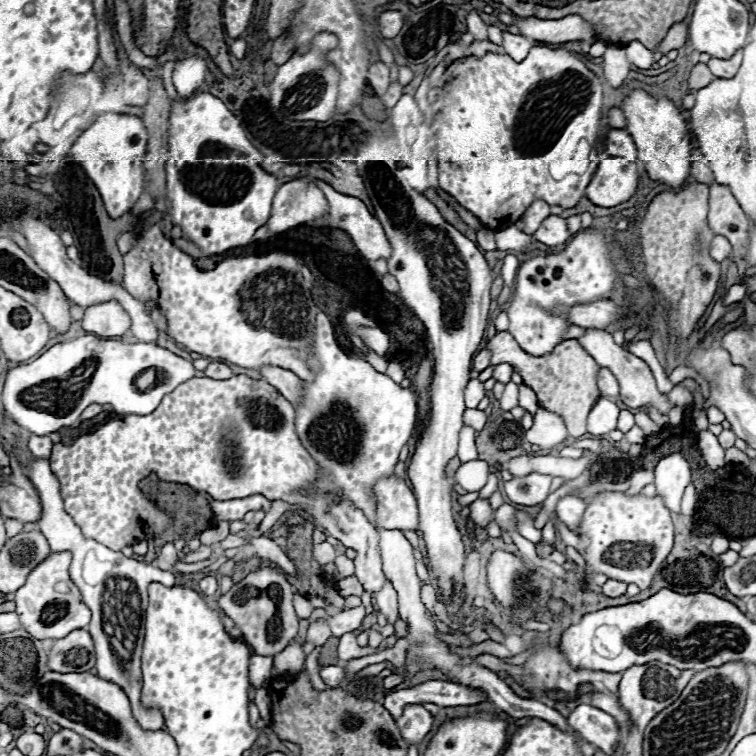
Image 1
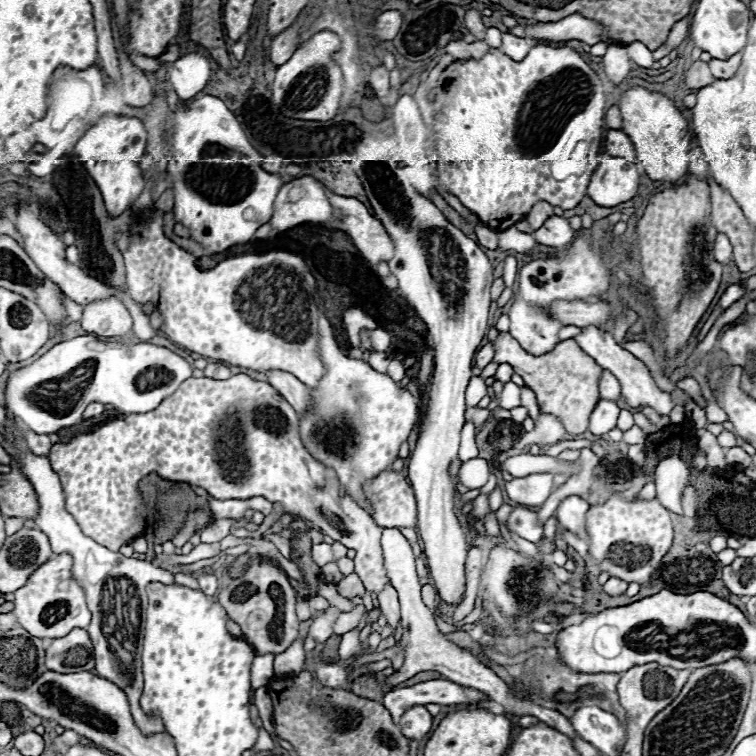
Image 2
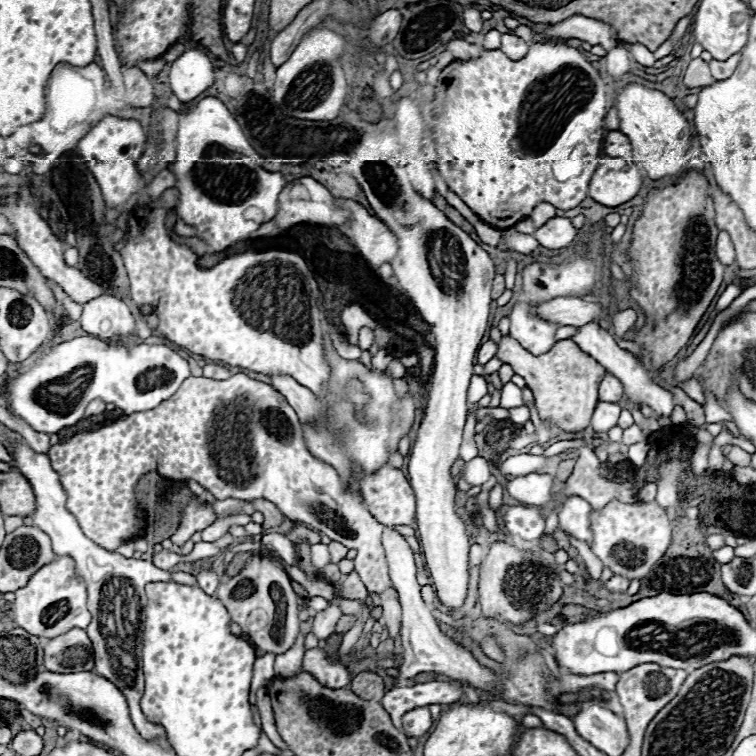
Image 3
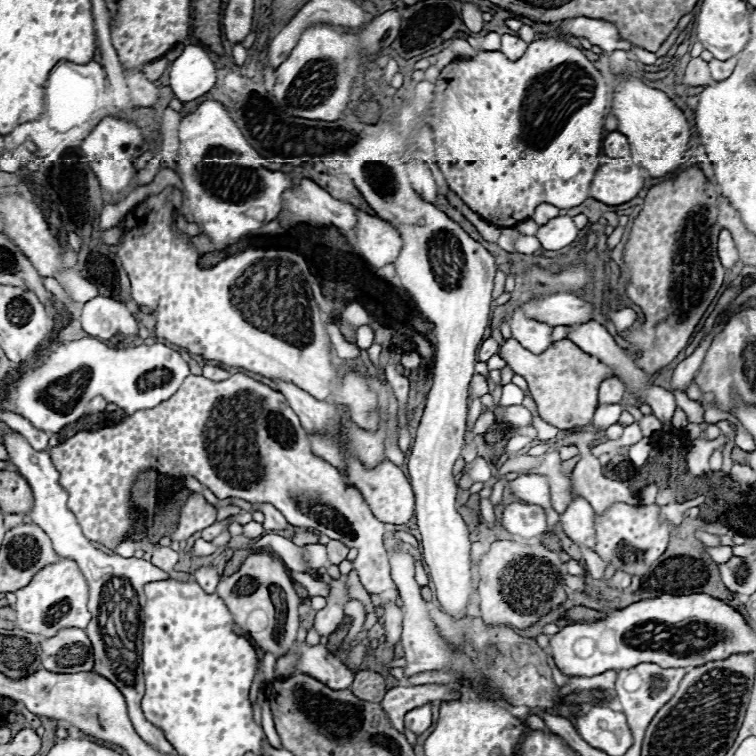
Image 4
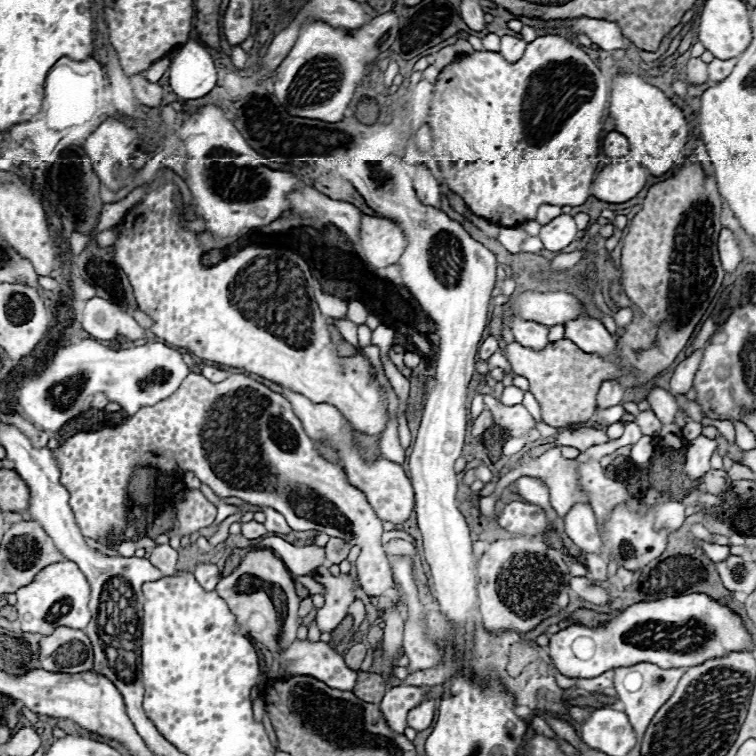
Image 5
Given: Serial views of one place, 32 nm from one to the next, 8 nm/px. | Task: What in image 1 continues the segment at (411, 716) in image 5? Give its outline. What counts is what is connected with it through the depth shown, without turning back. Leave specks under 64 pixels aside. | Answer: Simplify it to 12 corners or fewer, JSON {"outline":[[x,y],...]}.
{"outline":[[408,704],[396,720],[408,744],[420,744],[434,716],[420,704]]}

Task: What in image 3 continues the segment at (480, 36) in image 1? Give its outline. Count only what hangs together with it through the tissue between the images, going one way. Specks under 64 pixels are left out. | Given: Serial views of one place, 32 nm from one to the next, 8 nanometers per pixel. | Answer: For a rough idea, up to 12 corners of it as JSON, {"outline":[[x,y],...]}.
{"outline":[[476,8],[464,10],[464,24],[470,32],[482,32],[482,16]]}

